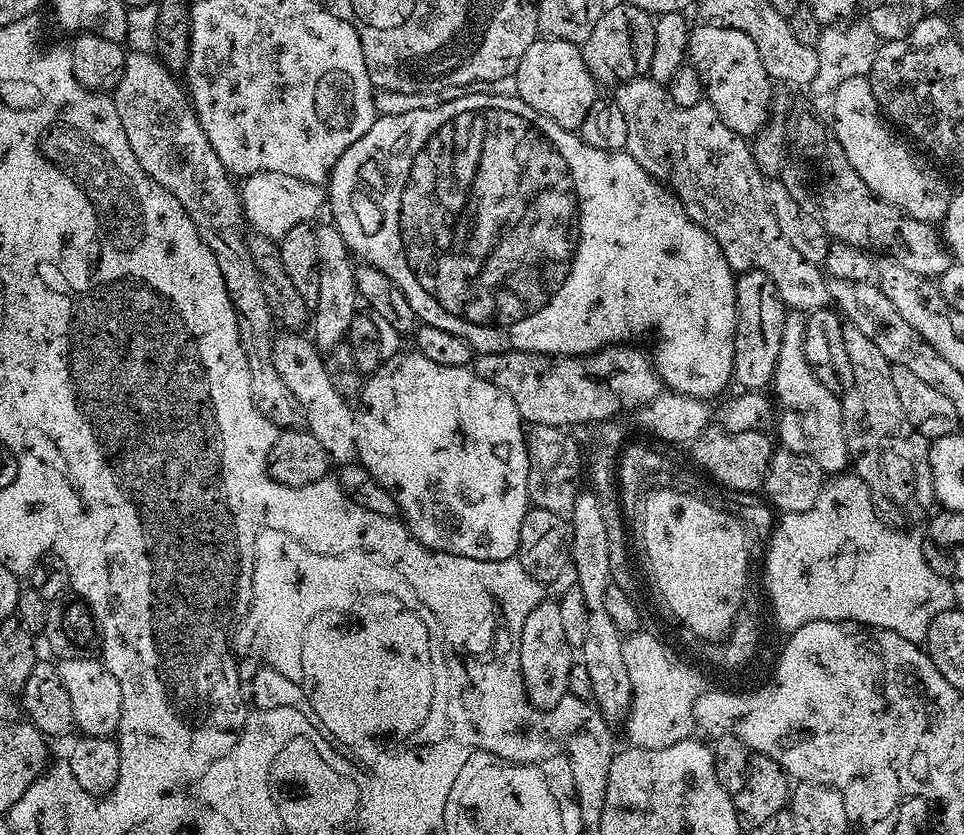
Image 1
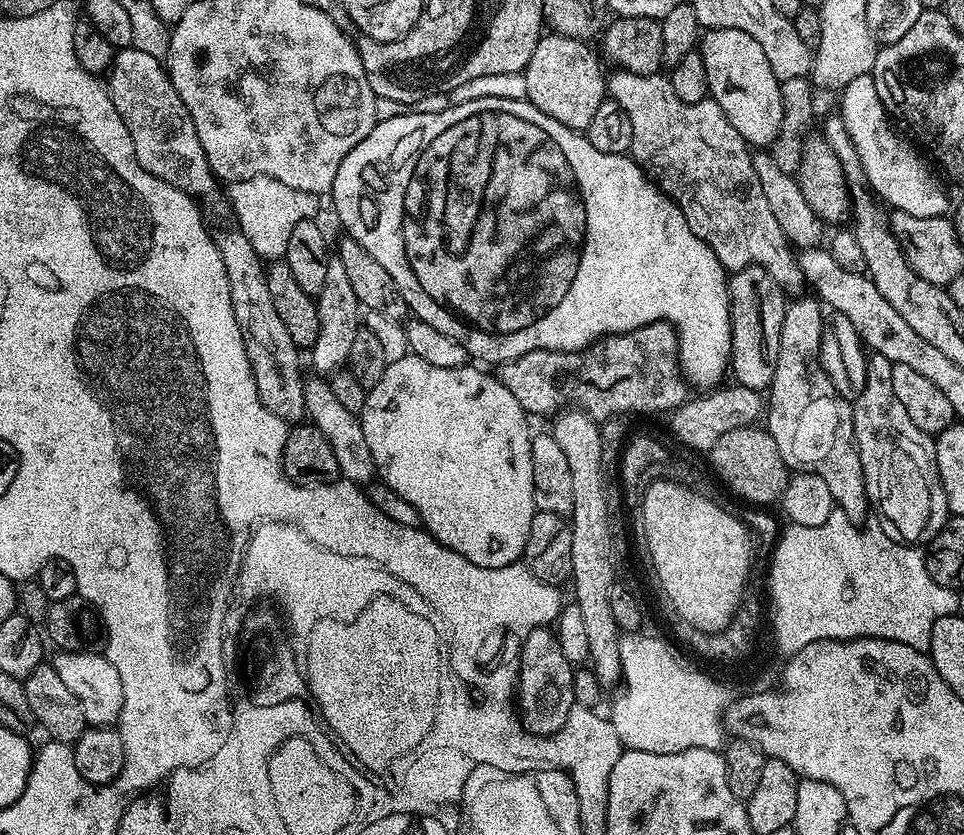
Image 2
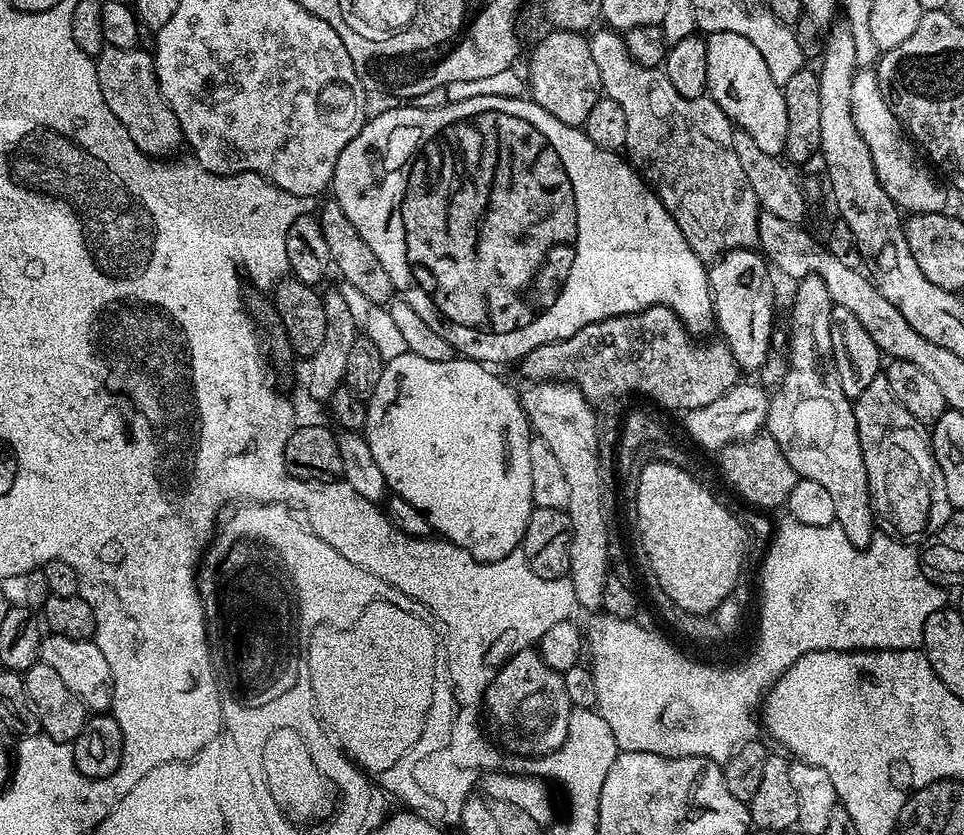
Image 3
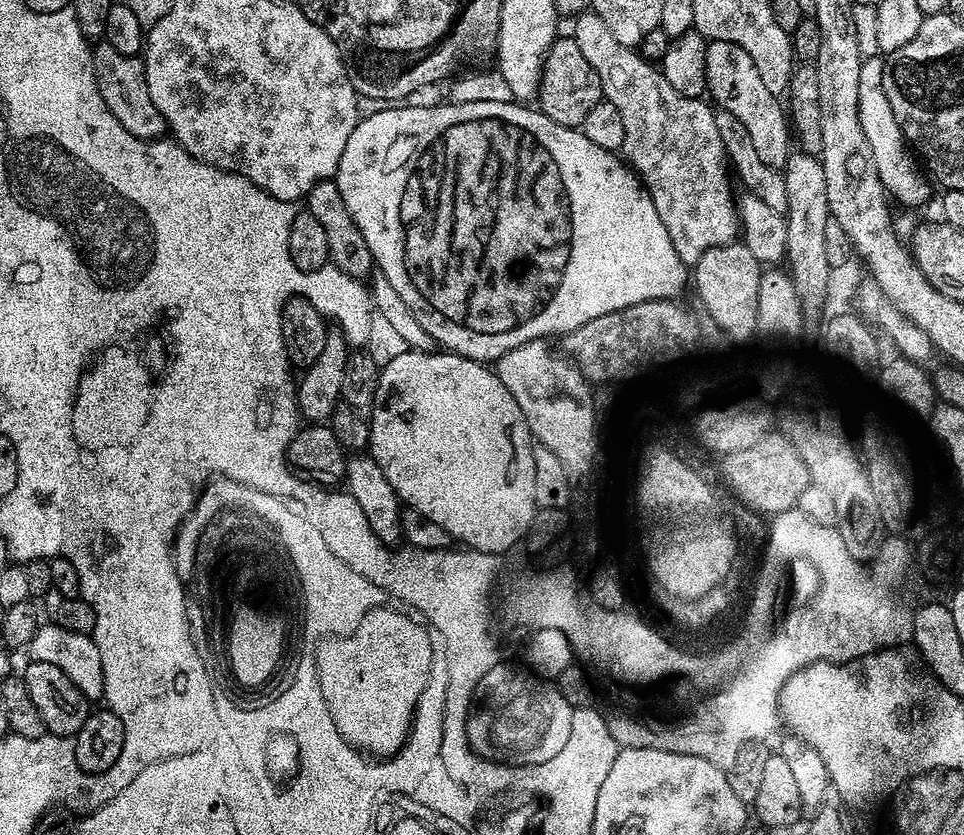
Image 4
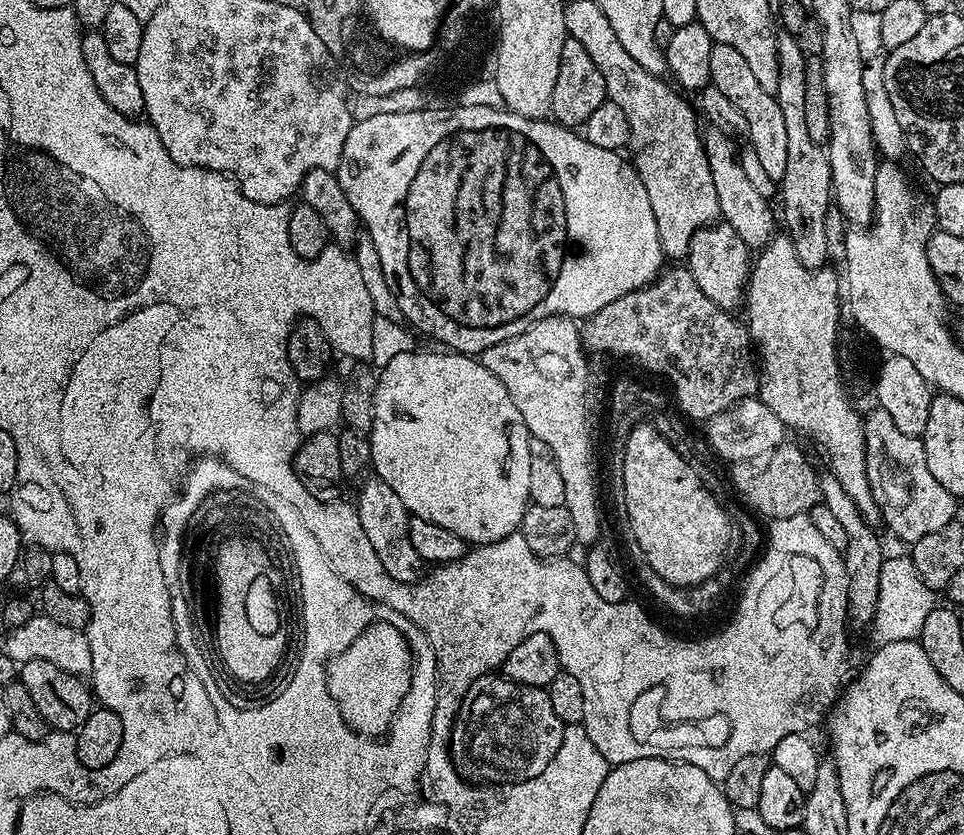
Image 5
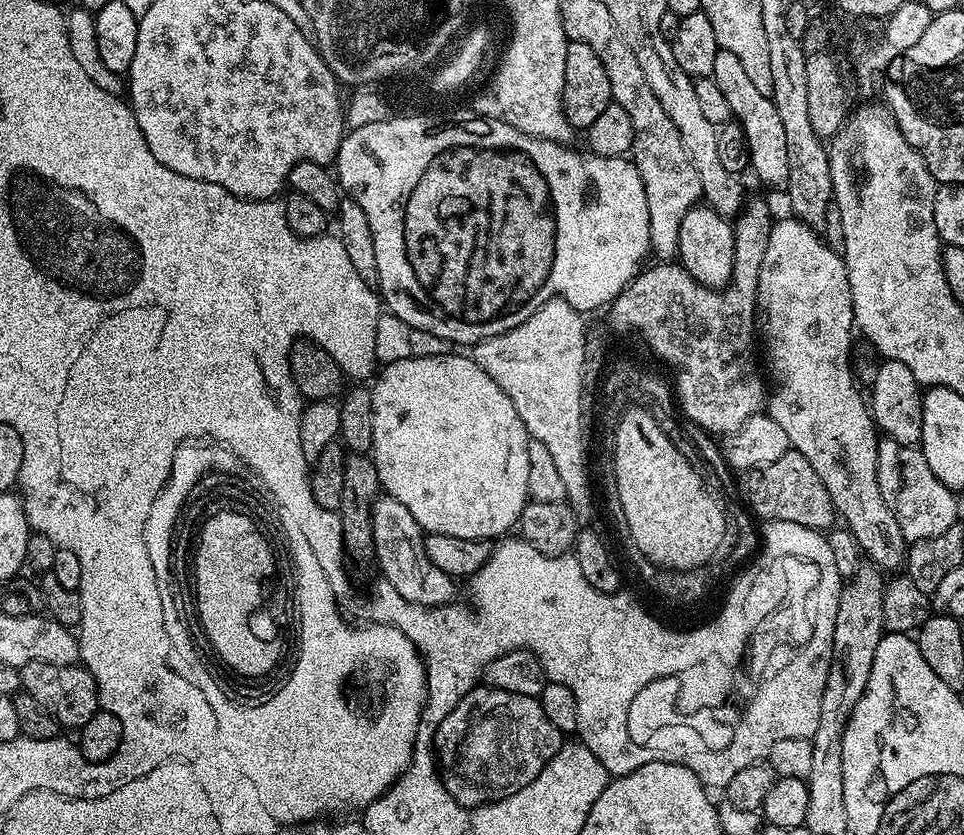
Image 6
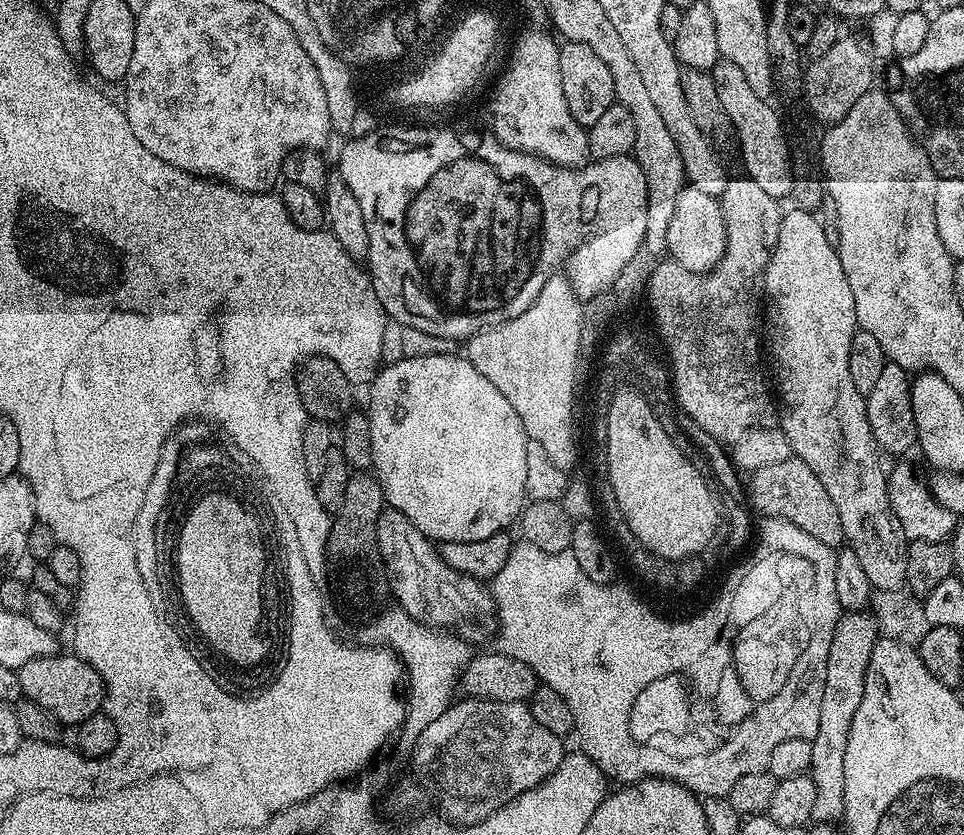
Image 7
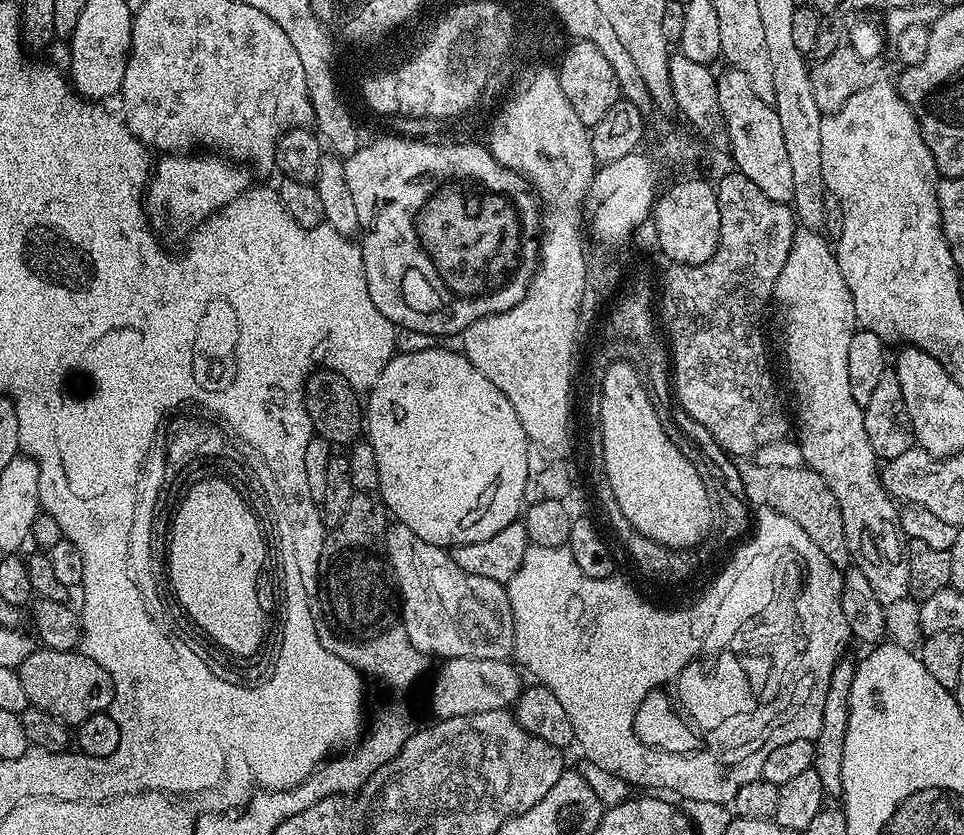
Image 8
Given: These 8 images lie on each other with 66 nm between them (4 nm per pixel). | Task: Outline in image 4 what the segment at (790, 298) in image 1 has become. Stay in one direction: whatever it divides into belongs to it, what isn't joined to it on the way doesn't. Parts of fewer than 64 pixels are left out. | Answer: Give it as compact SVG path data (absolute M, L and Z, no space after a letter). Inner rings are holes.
M582 12L571 24L572 39L578 42L586 62L594 66L598 82L602 82L603 99L614 102L614 106L618 106L618 114L622 114L622 126L626 126L623 159L644 183L654 202L654 210L658 210L658 218L662 218L662 226L666 226L670 242L674 242L674 250L681 260L685 265L692 266L707 248L733 243L740 232L740 214L734 196L732 200L732 188L728 185L730 165L722 144L722 134L718 132L713 105L704 98L686 98L678 94L678 90L666 82L659 67L645 60L636 48L622 46L596 12Z

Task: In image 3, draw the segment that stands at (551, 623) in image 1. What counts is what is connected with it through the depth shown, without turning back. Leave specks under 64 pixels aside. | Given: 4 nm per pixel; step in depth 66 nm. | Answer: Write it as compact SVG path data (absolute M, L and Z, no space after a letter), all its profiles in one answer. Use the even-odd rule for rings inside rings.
M535 647L523 648L520 656L515 655L508 668L499 676L495 684L492 684L489 693L489 703L492 712L496 713L499 725L503 725L504 740L507 741L507 751L512 754L522 755L527 752L553 752L560 748L568 734L569 714L574 710L570 698L566 694L566 682L561 673L555 672L540 657Z

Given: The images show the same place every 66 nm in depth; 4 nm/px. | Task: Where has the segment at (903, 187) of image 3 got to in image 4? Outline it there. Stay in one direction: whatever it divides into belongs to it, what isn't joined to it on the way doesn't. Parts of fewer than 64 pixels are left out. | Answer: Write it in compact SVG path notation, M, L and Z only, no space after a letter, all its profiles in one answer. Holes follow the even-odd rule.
M880 54L861 59L858 70L858 116L862 122L862 130L866 133L866 142L870 142L874 166L878 166L878 178L882 178L885 192L893 201L898 200L910 208L920 208L931 198L933 185L905 140L902 126L898 126L898 118L894 118L894 110L890 110L886 86L882 86L884 62L885 57Z

